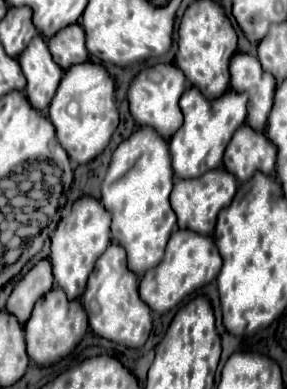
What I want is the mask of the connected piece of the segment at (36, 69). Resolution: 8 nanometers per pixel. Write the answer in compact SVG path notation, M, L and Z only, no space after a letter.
M41 36L33 38L33 42L25 48L25 54L21 54L19 64L27 78L25 92L27 92L31 106L35 110L49 108L65 70L61 70L53 62L47 42Z

